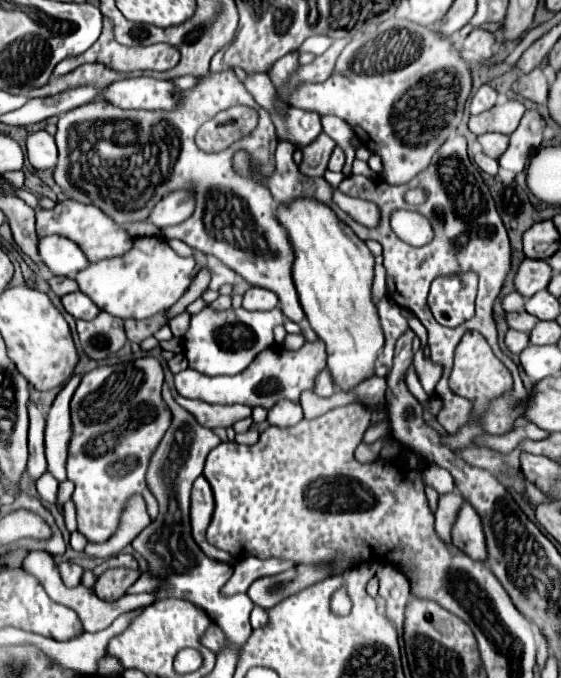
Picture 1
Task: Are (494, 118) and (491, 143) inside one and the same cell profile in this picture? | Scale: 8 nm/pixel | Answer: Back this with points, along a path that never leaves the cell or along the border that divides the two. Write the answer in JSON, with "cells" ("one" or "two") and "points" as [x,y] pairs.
{"cells":"two","points":[[475,137],[487,133],[502,133],[510,135]]}

